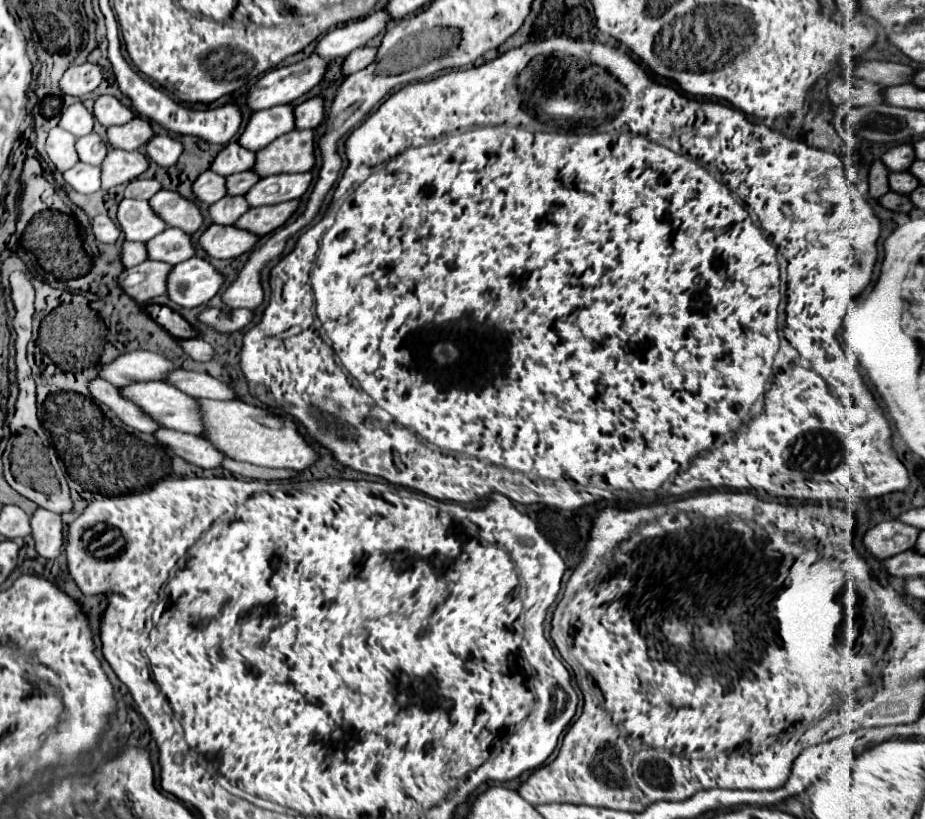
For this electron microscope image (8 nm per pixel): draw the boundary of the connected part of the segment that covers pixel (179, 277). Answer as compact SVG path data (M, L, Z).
M186 259L172 267L166 279L166 295L172 303L194 309L208 303L222 287L222 273L206 259Z

